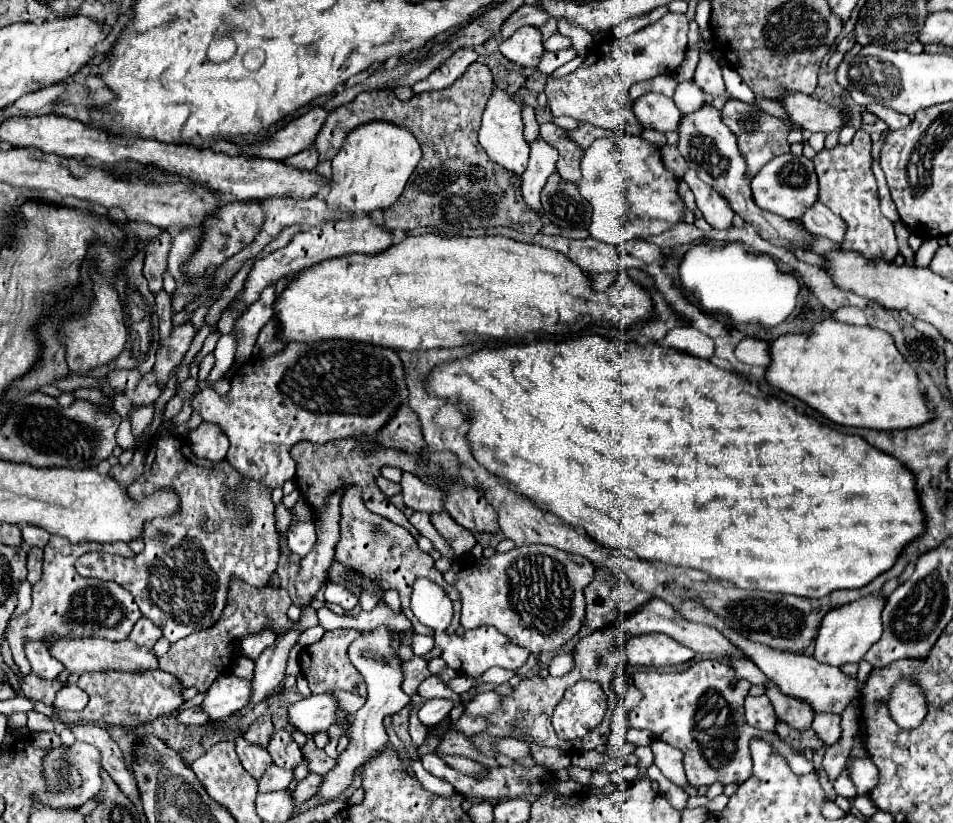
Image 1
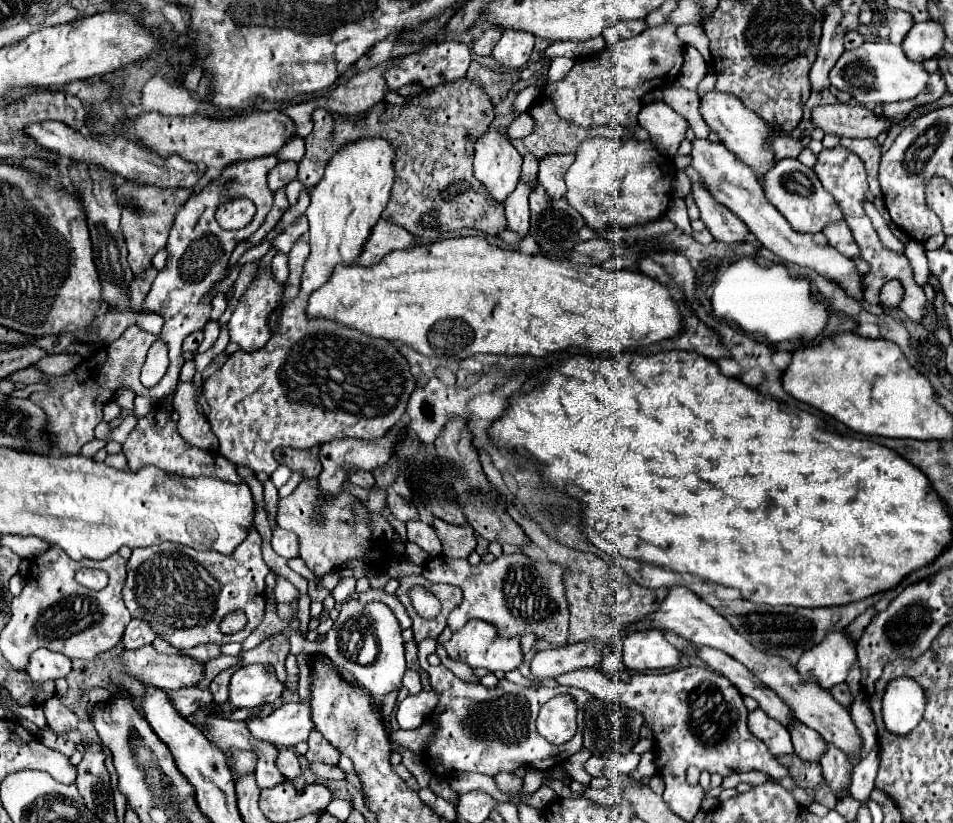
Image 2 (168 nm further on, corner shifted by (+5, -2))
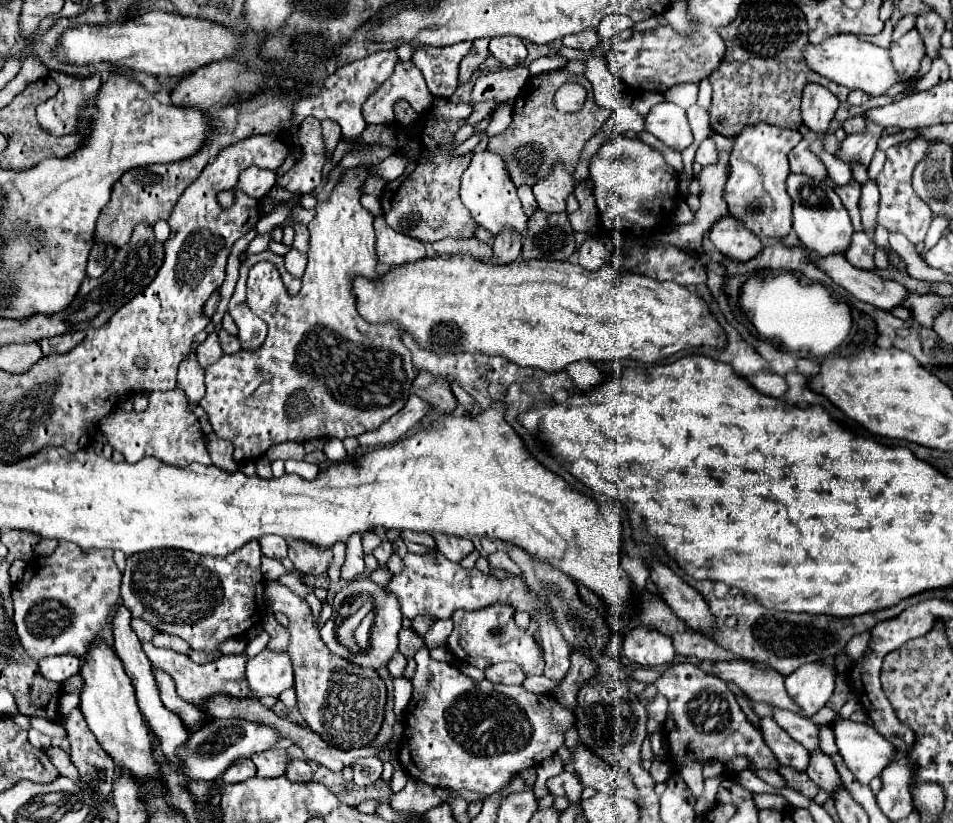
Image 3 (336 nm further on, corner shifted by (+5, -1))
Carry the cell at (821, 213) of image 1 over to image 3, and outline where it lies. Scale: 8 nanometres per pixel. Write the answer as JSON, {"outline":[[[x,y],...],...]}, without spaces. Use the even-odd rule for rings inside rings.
{"outline":[[[857,231],[857,233],[853,233],[851,245],[845,251],[845,259],[851,265],[859,267],[859,269],[871,271],[871,269],[875,269],[875,265],[873,265],[873,253],[875,253],[873,241],[863,231]]]}

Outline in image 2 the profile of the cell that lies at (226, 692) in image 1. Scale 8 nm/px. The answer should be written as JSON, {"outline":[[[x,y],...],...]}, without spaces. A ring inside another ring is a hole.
{"outline":[[[247,664],[237,670],[229,686],[229,702],[235,708],[253,708],[271,704],[283,694],[283,684],[275,672],[267,672],[265,664]]]}

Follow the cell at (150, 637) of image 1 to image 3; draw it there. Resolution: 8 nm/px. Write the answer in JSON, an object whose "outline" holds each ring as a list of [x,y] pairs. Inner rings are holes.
{"outline":[[[131,619],[131,629],[135,631],[135,635],[139,637],[141,643],[151,641],[155,635],[155,629],[147,621],[141,621],[141,619]]]}

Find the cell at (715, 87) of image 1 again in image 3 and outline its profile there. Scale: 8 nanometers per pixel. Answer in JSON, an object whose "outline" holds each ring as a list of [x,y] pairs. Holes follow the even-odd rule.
{"outline":[[[769,123],[743,125],[741,133],[733,137],[735,145],[729,157],[729,181],[725,185],[725,201],[729,213],[739,217],[759,237],[773,237],[783,241],[791,231],[791,201],[785,191],[787,153],[801,141],[799,131],[781,129]]]}

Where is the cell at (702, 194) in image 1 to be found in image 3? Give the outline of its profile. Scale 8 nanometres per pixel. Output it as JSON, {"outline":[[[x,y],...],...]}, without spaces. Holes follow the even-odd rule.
{"outline":[[[725,215],[717,219],[709,231],[709,239],[713,241],[719,253],[737,261],[749,261],[763,249],[759,237],[753,235],[753,231],[749,231],[733,215]]]}

